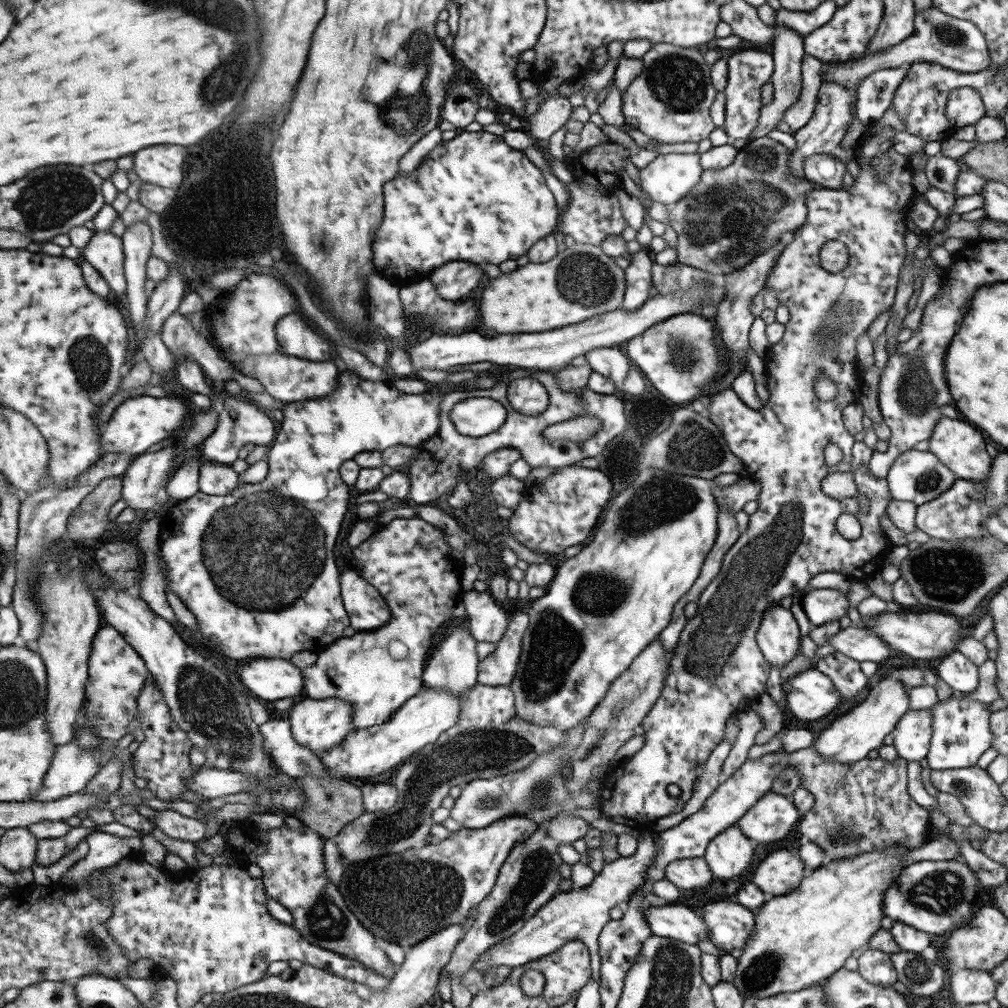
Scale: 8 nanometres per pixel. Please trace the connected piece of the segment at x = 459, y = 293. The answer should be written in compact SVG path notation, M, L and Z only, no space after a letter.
M461 260L444 264L429 275L429 279L437 286L443 300L457 302L467 300L467 296L477 296L483 276L483 266Z

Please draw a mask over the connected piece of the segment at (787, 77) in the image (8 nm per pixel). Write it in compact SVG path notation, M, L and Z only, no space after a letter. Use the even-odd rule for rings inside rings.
M777 24L775 26L777 33L774 36L769 53L772 55L773 70L770 76L770 83L773 85L773 97L769 104L763 105L758 114L757 126L750 134L751 139L758 139L766 136L767 132L775 129L777 122L783 120L784 112L796 103L801 93L802 77L800 74L801 57L804 53L802 47L803 35L793 32L790 28Z

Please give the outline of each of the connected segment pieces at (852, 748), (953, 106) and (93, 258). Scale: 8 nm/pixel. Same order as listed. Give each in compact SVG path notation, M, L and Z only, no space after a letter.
M893 673L884 676L872 686L861 703L835 719L812 741L809 748L826 757L826 760L839 761L839 764L853 764L865 758L869 750L878 749L882 745L883 737L893 730L895 723L910 709L907 691L906 686Z
M957 88L948 95L945 116L953 129L974 125L984 115L984 104L973 88Z
M110 231L95 232L84 248L84 258L107 279L113 296L124 302L128 294L128 279L125 270L126 254L124 240Z

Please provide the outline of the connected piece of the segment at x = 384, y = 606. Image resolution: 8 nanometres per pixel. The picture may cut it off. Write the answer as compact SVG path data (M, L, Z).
M355 567L341 576L342 596L356 632L374 631L392 618L388 601Z

